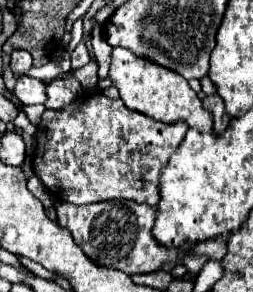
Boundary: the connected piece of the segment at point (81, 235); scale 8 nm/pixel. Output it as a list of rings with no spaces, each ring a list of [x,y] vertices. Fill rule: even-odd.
[[[110,200],[88,206],[56,202],[54,208],[58,214],[58,224],[70,230],[72,238],[92,262],[106,268],[122,270],[130,276],[162,270],[164,264],[184,258],[194,248],[194,244],[184,244],[184,248],[164,248],[164,244],[156,244],[156,238],[152,236],[156,210],[146,204],[138,204],[132,200]]]

